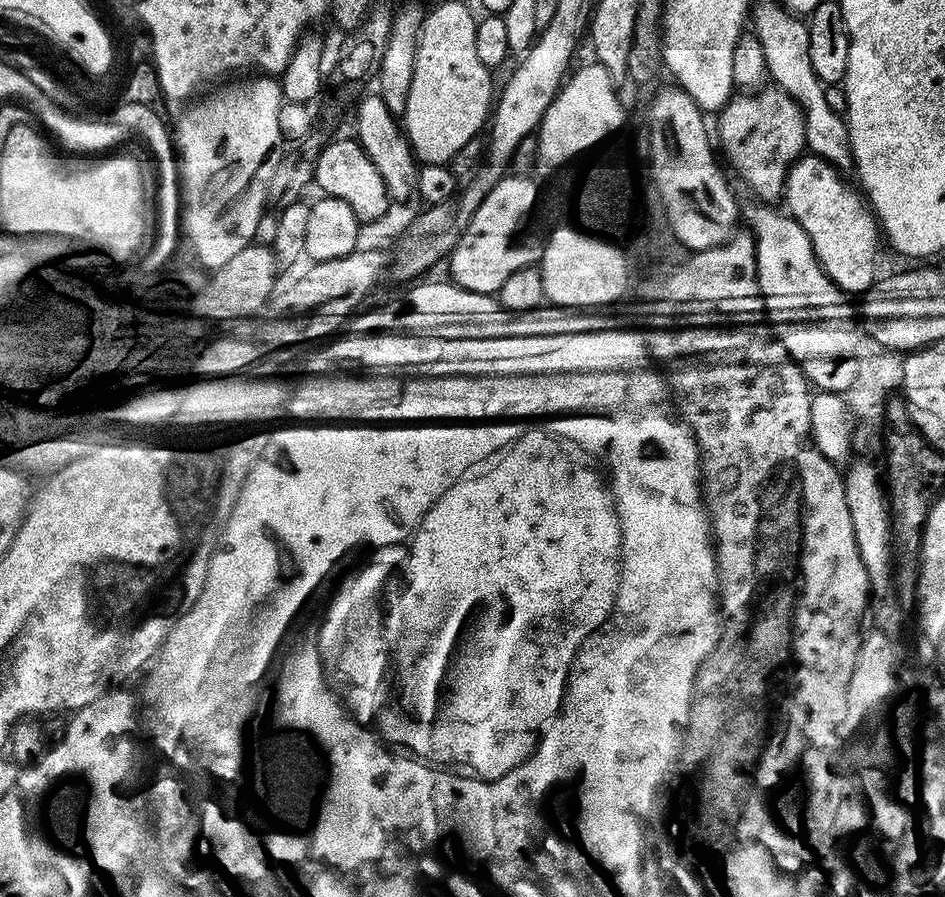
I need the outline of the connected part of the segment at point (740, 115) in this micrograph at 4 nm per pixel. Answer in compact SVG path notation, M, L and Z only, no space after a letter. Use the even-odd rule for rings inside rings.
M765 86L760 89L759 92L755 94L736 94L733 95L732 99L720 109L718 113L718 119L720 119L720 140L718 136L718 144L724 147L724 152L728 155L728 160L730 163L736 167L736 172L741 176L742 179L748 183L748 188L753 192L755 199L760 202L776 202L781 199L784 195L784 184L788 181L788 172L791 171L792 165L800 159L801 156L805 155L806 152L806 122L804 121L804 112L800 107L794 102L794 98L790 98L790 94L786 94L775 86Z

